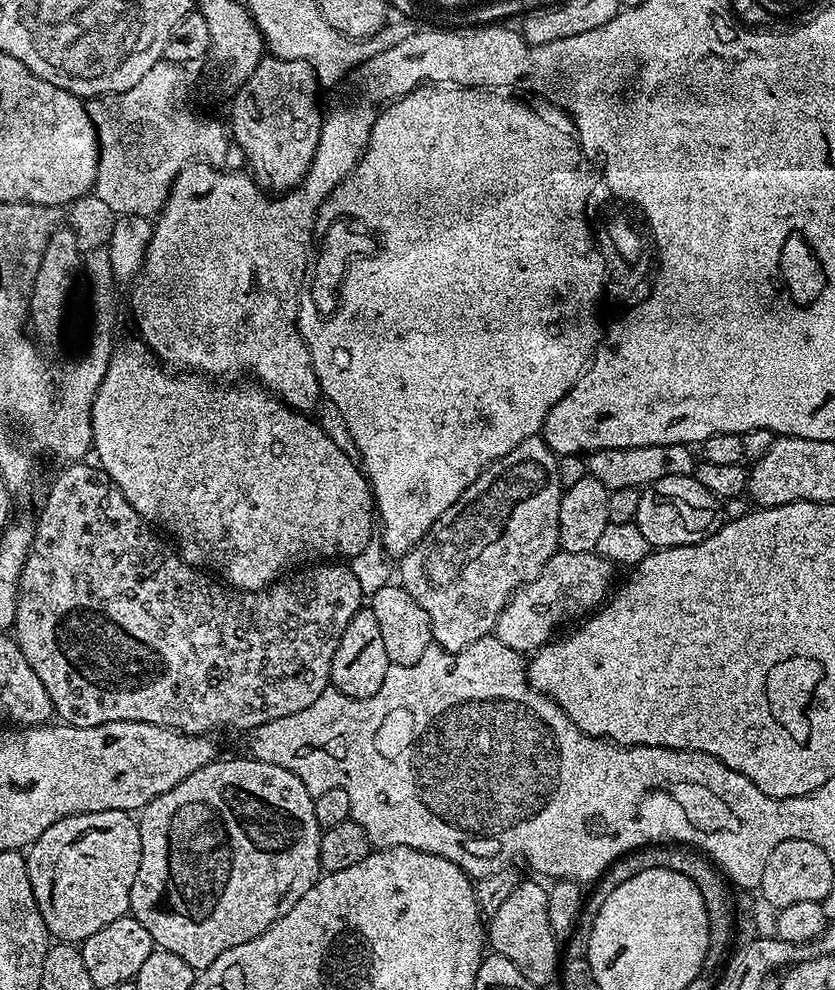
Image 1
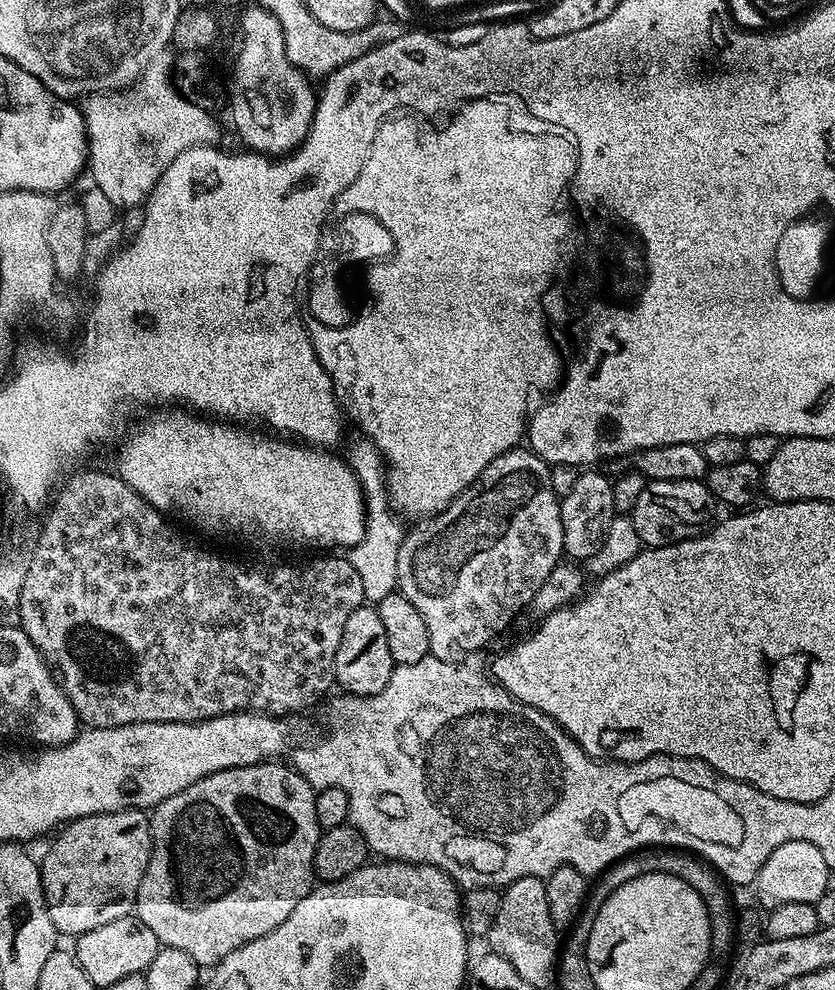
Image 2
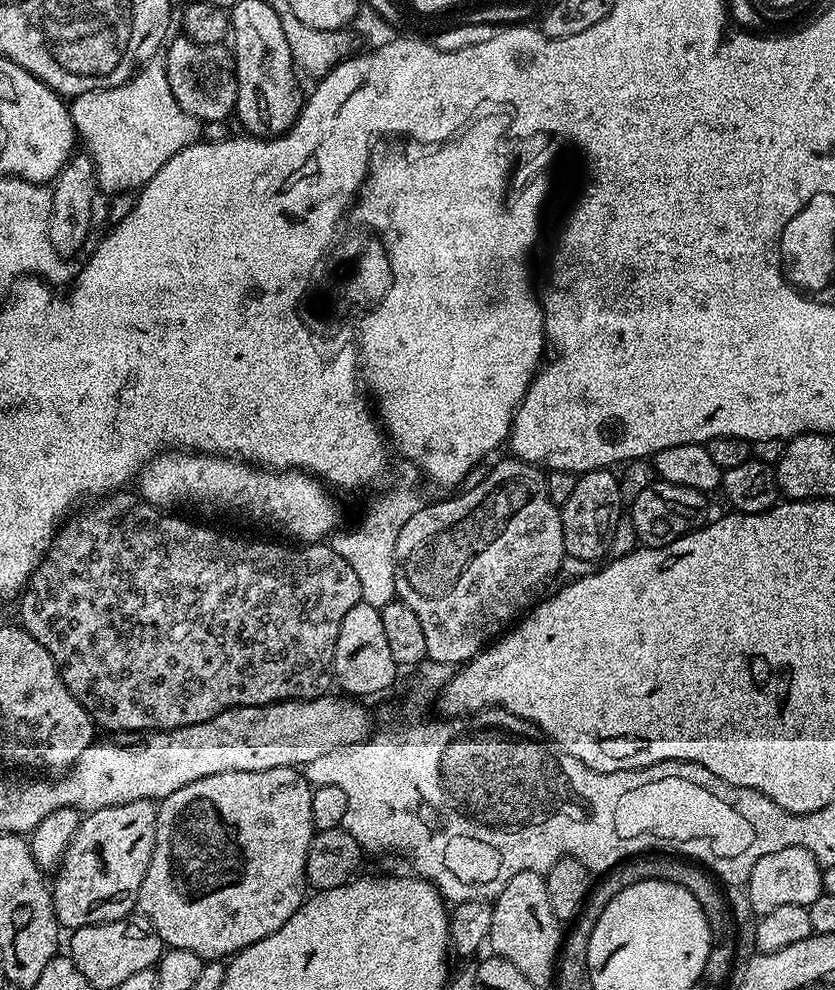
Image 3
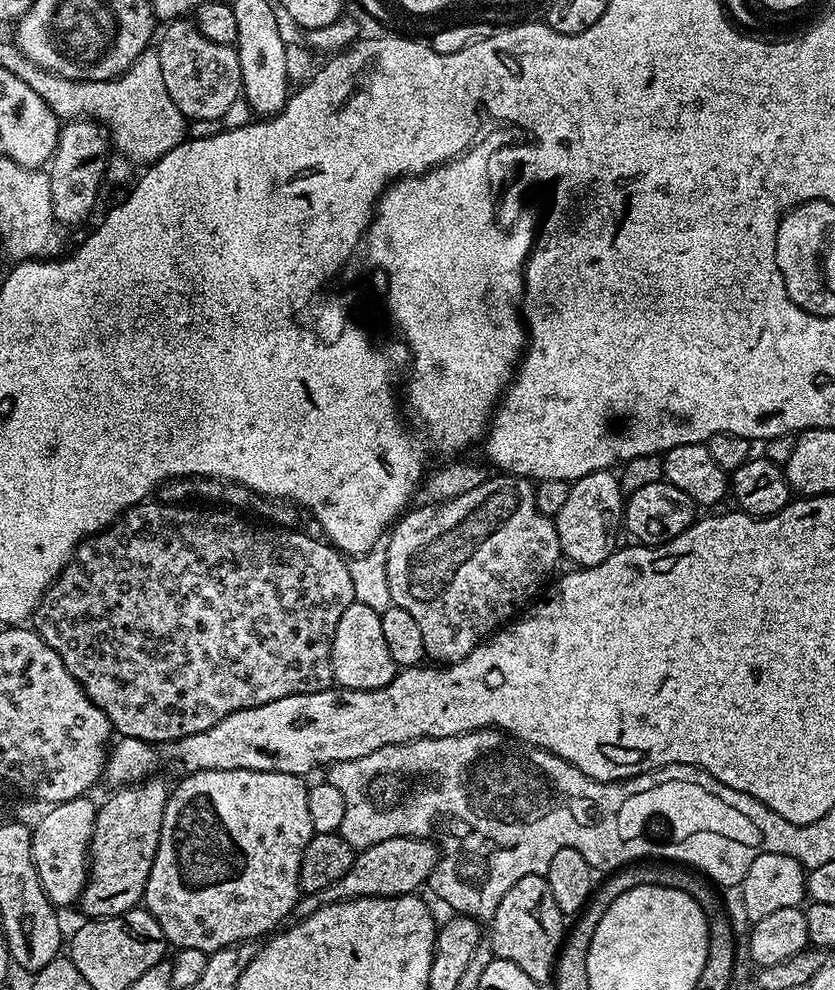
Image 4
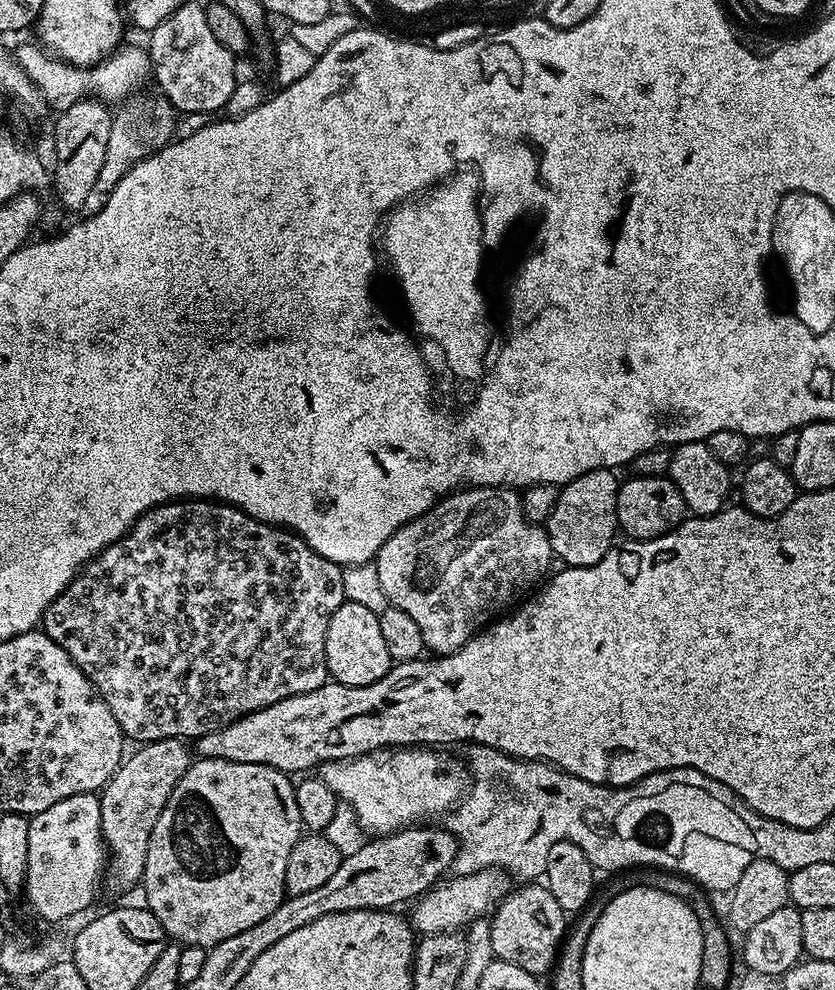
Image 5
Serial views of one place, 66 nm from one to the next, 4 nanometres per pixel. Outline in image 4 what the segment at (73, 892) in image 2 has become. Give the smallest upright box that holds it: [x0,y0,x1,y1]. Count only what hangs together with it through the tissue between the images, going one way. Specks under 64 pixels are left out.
[78,779,170,917]

